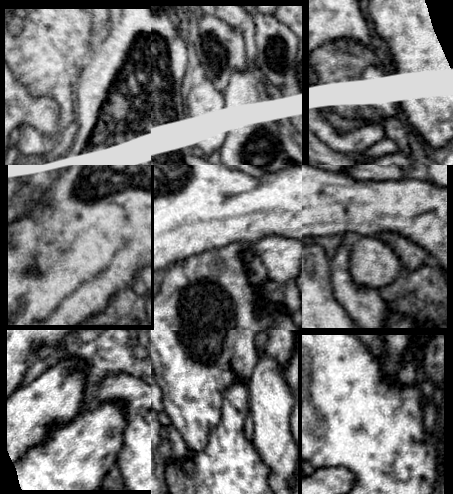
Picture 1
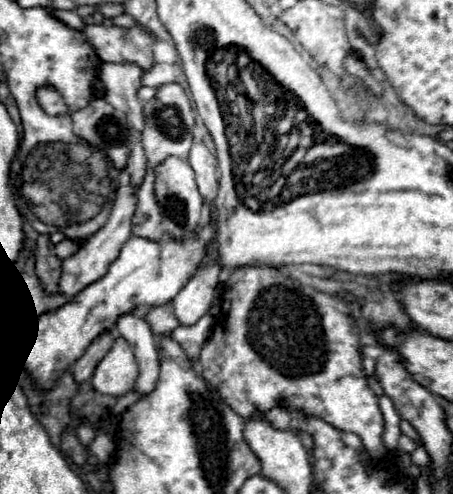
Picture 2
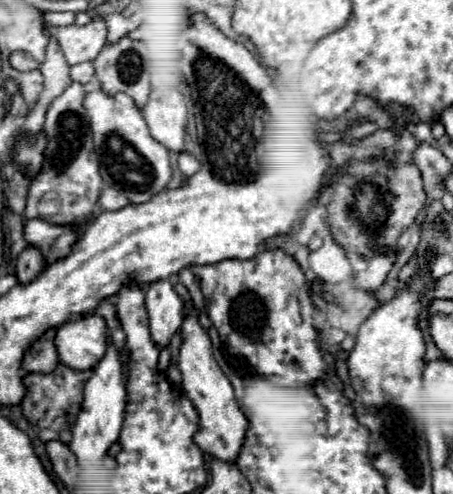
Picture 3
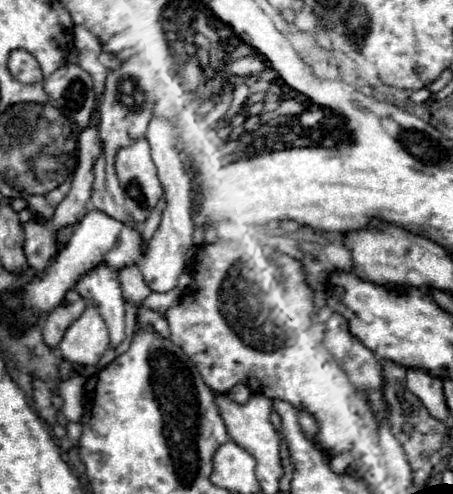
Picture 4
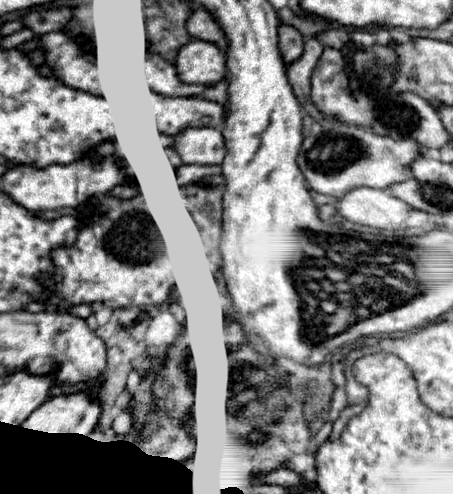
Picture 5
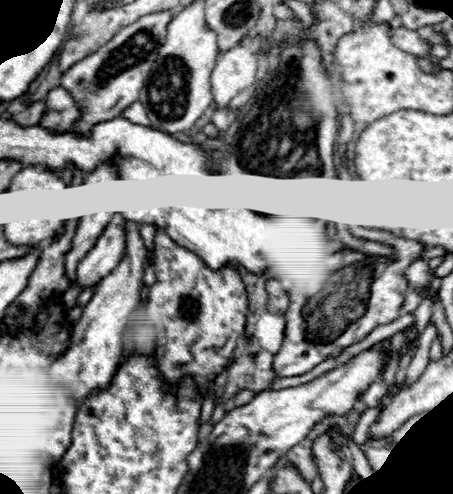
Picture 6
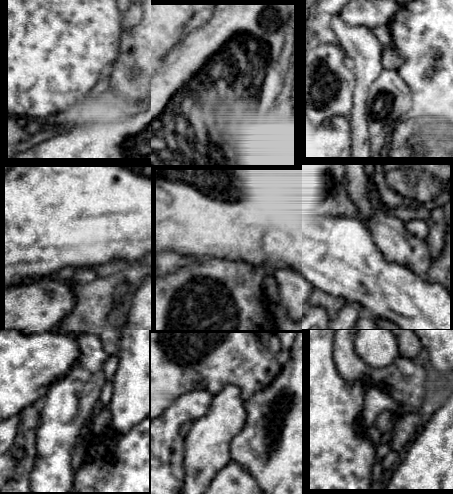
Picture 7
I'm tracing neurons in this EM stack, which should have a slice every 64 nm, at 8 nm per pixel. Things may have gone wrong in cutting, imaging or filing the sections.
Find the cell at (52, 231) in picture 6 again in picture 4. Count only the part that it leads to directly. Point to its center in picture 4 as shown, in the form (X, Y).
(85, 342)

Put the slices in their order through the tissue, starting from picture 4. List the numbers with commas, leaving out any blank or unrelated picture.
4, 2, 7, 1, 5, 3, 6

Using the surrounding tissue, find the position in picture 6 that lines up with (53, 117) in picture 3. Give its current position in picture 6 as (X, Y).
(140, 20)

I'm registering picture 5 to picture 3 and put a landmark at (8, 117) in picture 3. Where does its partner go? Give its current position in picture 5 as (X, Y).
(421, 53)

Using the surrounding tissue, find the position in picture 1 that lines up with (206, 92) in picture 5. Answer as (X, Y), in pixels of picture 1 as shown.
(338, 255)

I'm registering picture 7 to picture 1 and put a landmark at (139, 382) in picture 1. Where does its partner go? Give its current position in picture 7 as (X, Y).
(91, 338)

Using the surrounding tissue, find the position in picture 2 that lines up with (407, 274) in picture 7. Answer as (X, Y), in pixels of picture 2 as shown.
(79, 293)

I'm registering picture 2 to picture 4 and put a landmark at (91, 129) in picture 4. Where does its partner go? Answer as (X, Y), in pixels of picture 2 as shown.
(132, 160)

